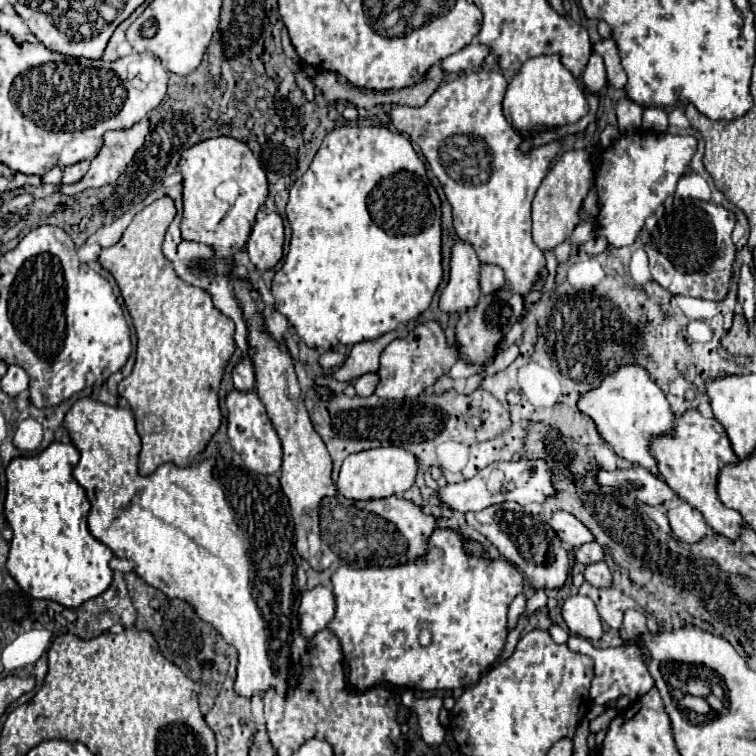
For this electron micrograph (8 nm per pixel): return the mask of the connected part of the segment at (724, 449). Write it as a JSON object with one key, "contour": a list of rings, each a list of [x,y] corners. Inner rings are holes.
{"contour":[[[686,410],[680,418],[676,418],[672,432],[652,438],[650,454],[658,462],[658,470],[664,482],[668,482],[682,500],[702,512],[704,520],[714,532],[724,534],[726,538],[736,538],[736,534],[740,534],[740,526],[744,526],[740,512],[726,508],[716,494],[718,470],[724,464],[738,462],[738,456],[730,446],[728,434],[718,420],[704,418],[698,410]]]}

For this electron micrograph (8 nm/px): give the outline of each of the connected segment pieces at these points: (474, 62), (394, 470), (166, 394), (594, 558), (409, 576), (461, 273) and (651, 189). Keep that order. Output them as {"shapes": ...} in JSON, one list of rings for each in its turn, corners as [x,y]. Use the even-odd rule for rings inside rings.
{"shapes":[[[[480,42],[468,44],[460,52],[442,60],[442,66],[446,72],[460,72],[466,68],[478,68],[488,54],[490,54],[490,48],[486,44],[480,44]]],[[[388,446],[388,448],[372,448],[372,450],[362,450],[356,454],[350,454],[340,470],[338,476],[338,490],[346,498],[354,500],[372,500],[372,498],[388,498],[398,492],[404,492],[414,486],[414,478],[418,472],[418,462],[416,456],[404,448]]],[[[162,196],[162,198],[154,200],[150,206],[146,206],[142,212],[138,212],[138,214],[134,216],[134,220],[132,220],[130,226],[126,228],[122,240],[120,240],[118,244],[110,246],[110,248],[104,248],[104,250],[100,252],[100,256],[98,256],[98,262],[102,264],[102,268],[106,268],[106,270],[114,276],[114,280],[118,282],[118,288],[120,288],[122,298],[124,298],[124,304],[126,304],[130,316],[134,318],[132,322],[134,322],[134,330],[136,330],[136,336],[138,336],[136,364],[134,364],[134,368],[132,368],[132,374],[126,376],[126,378],[118,384],[118,394],[120,394],[122,398],[128,400],[128,404],[130,404],[130,408],[132,408],[132,412],[134,412],[136,428],[141,436],[142,442],[142,452],[140,452],[140,474],[144,474],[144,476],[146,476],[146,474],[152,474],[162,462],[174,462],[176,466],[186,466],[196,454],[200,454],[200,452],[206,448],[206,444],[208,444],[210,438],[216,434],[216,430],[218,430],[218,426],[220,426],[220,422],[222,422],[222,412],[220,412],[220,406],[218,406],[218,390],[220,390],[220,380],[222,380],[222,376],[224,376],[226,364],[228,364],[230,356],[232,356],[234,350],[236,350],[234,340],[232,340],[232,338],[234,338],[234,322],[232,322],[232,318],[228,318],[226,314],[222,314],[220,310],[216,310],[216,306],[212,304],[212,296],[210,296],[206,290],[196,288],[196,286],[190,286],[190,284],[186,284],[184,280],[180,280],[178,274],[174,272],[174,268],[170,266],[170,262],[168,262],[168,260],[164,258],[164,254],[162,254],[164,234],[166,234],[168,226],[172,224],[174,216],[176,216],[176,208],[174,208],[174,200],[172,200],[170,196]],[[147,416],[153,417],[151,421],[157,420],[158,422],[163,423],[162,431],[151,433],[145,429],[144,420]]],[[[588,542],[588,544],[582,544],[574,550],[576,554],[576,560],[582,562],[582,564],[592,564],[592,562],[598,562],[604,558],[604,548],[596,542]]],[[[436,528],[430,538],[428,538],[428,548],[426,554],[422,554],[416,560],[410,560],[406,564],[398,564],[398,566],[380,566],[380,568],[350,568],[350,566],[338,566],[336,572],[332,574],[332,592],[336,596],[336,614],[334,620],[330,622],[330,630],[338,636],[340,644],[342,644],[342,652],[346,656],[348,662],[348,682],[350,686],[356,686],[356,690],[366,690],[378,684],[394,684],[394,686],[402,686],[402,688],[410,688],[410,690],[456,690],[456,688],[468,688],[480,682],[480,678],[494,666],[494,662],[498,662],[502,658],[502,650],[506,646],[506,638],[508,638],[508,606],[510,602],[522,592],[524,588],[524,576],[522,572],[508,560],[498,558],[498,560],[484,560],[478,558],[474,554],[466,552],[466,536],[460,534],[458,530],[452,528]],[[420,630],[430,630],[432,632],[432,644],[430,646],[420,646],[418,642],[418,634]]],[[[454,238],[452,256],[450,256],[450,278],[440,294],[440,308],[444,312],[462,312],[470,306],[476,306],[482,292],[478,286],[480,260],[474,248]]],[[[638,130],[634,134],[620,136],[610,148],[600,154],[600,162],[596,166],[596,190],[600,198],[600,214],[596,218],[596,232],[608,240],[610,246],[630,246],[644,226],[644,220],[656,212],[656,208],[666,200],[668,194],[674,194],[678,178],[686,172],[694,152],[696,152],[696,138],[694,136],[680,136],[680,134],[654,134],[648,130]]]]}

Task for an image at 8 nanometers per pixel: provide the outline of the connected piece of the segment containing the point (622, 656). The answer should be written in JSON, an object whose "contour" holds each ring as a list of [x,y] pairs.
{"contour":[[[570,636],[568,648],[576,650],[580,654],[588,654],[594,660],[596,674],[592,678],[592,688],[590,688],[590,696],[592,696],[594,704],[610,704],[610,702],[616,702],[620,696],[628,696],[632,700],[638,700],[654,686],[652,676],[648,674],[648,668],[646,668],[646,656],[640,652],[640,648],[636,644],[628,642],[618,648],[600,650],[600,648],[594,648],[594,644],[586,638]]]}

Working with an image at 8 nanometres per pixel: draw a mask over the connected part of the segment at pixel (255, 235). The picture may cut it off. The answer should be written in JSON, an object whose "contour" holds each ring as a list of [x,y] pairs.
{"contour":[[[266,214],[262,220],[256,220],[248,238],[248,256],[258,270],[274,268],[284,250],[284,222],[280,214]]]}

